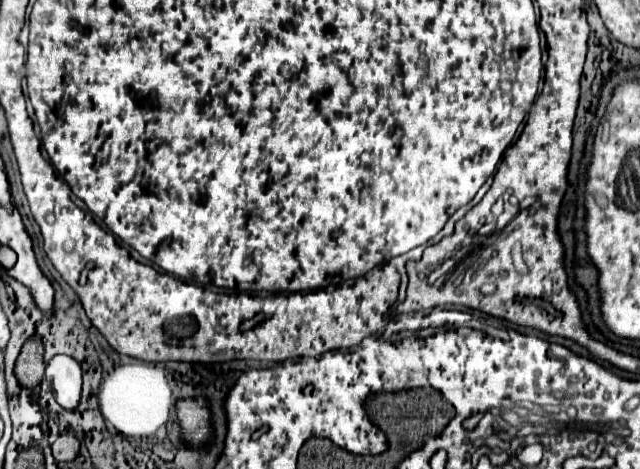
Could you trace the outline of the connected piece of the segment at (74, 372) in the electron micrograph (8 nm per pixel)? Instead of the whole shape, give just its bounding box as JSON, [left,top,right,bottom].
[45,354,81,410]

